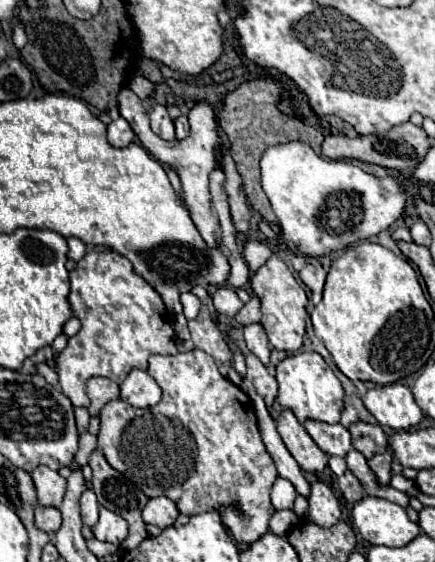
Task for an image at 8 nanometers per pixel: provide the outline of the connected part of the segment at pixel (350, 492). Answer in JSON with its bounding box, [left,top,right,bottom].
[338,471,364,503]

